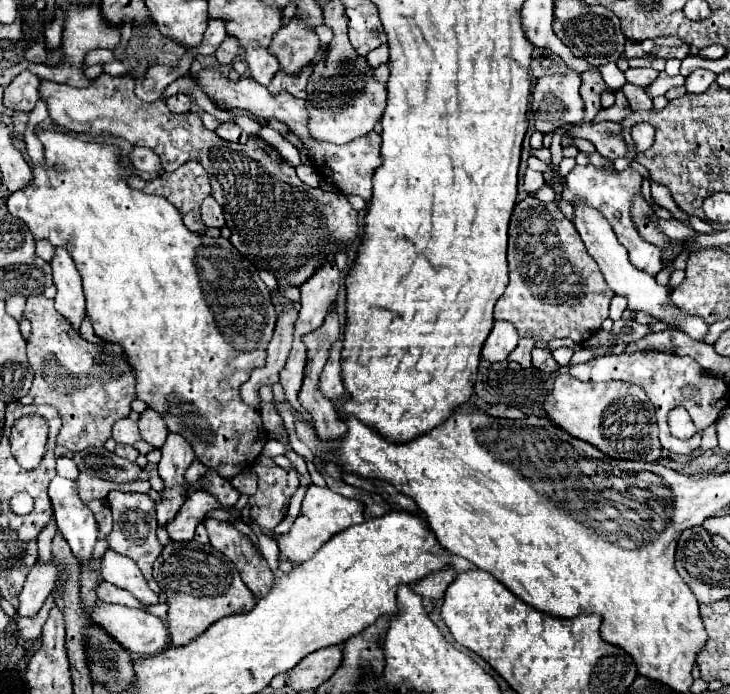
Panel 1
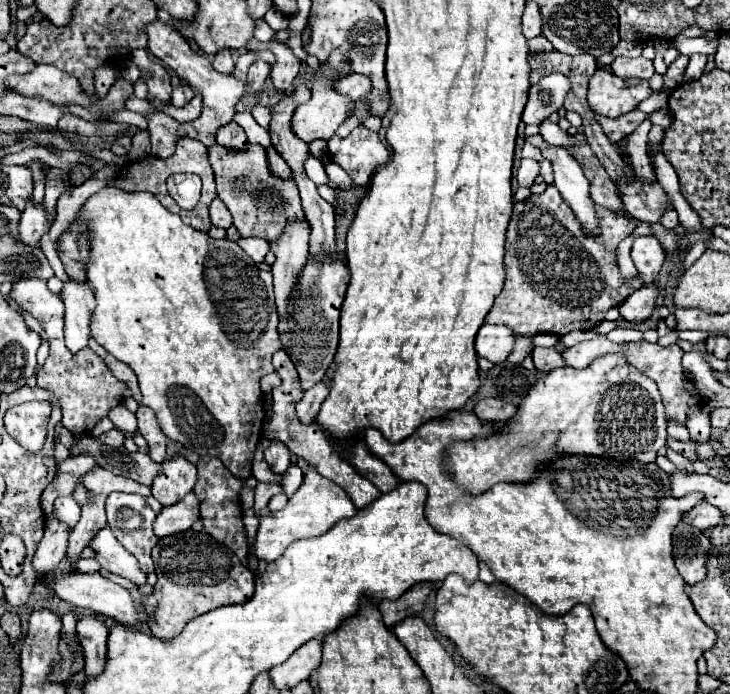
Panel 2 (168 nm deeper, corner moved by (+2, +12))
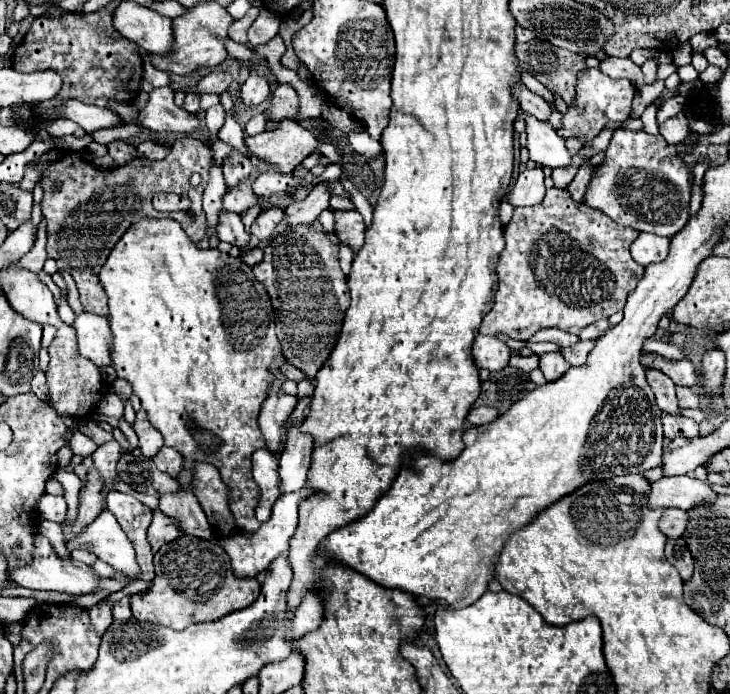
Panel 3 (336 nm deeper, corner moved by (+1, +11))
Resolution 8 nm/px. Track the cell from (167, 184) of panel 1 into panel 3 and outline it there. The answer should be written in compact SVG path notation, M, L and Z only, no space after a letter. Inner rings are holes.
M184 137L176 139L172 145L172 151L162 161L150 161L144 157L132 159L130 163L116 167L116 169L100 169L78 155L64 155L62 159L44 165L42 161L32 161L30 167L40 169L40 183L44 189L42 197L42 215L48 223L48 257L56 261L58 271L66 271L74 277L80 303L84 305L84 311L104 315L108 317L108 297L106 291L98 279L98 271L106 263L110 251L130 229L134 223L140 221L142 213L148 219L160 219L168 217L182 225L184 233L196 243L206 235L206 217L202 213L202 193L208 183L208 171L212 167L212 149L208 149L206 143ZM192 173L202 175L200 187L190 187L188 179ZM54 183L62 183L60 191L52 191ZM158 191L184 195L192 201L190 209L186 211L174 211L174 213L160 213L152 207L152 197Z

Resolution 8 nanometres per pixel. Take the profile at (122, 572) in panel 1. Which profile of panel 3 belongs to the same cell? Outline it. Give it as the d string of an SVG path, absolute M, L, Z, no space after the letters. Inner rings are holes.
M108 509L102 511L90 525L86 525L74 539L70 539L66 547L70 551L92 551L98 559L112 565L124 575L136 575L140 571L130 541L124 537L124 531Z

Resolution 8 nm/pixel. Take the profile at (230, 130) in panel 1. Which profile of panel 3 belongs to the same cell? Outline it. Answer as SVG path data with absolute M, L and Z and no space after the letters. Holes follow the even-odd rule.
M234 151L232 157L230 157L228 161L224 161L222 171L224 171L224 179L226 179L228 189L234 189L234 187L238 187L238 183L240 183L242 179L246 179L246 177L250 175L252 163L250 163L248 157L244 157L244 155L240 155L238 151Z

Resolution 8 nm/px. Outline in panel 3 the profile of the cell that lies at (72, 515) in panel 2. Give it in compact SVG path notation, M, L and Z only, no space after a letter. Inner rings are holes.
M42 495L40 497L40 503L38 503L38 509L42 515L42 519L46 521L56 521L56 523L62 523L64 517L66 517L66 501L64 497L58 497L58 495Z

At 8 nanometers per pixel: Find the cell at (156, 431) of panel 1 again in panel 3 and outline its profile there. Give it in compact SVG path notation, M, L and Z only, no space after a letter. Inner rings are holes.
M144 411L136 413L136 421L134 421L134 431L138 435L140 441L140 451L144 457L154 457L154 453L160 451L160 447L164 445L162 435L150 425L150 421L146 419Z

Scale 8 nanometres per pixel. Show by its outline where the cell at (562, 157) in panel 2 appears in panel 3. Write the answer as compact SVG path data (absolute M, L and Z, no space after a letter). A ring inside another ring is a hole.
M522 111L522 115L526 121L526 133L528 133L526 149L530 151L530 159L550 169L570 165L570 153L566 151L564 139L556 135L552 125L548 121L536 119L530 113Z

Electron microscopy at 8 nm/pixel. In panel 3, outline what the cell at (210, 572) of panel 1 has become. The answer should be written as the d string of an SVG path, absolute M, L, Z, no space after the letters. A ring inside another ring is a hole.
M186 537L162 545L154 555L156 577L152 585L130 597L132 615L138 621L158 623L172 629L186 629L192 623L218 621L228 613L248 607L260 595L260 583L256 579L238 579L230 569L230 557L216 541L198 541L198 537Z

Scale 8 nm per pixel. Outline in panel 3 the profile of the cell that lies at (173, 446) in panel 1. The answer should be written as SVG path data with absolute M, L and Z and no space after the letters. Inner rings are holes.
M180 489L178 493L172 493L168 497L160 497L160 507L158 507L166 517L172 517L178 521L178 527L182 533L198 537L198 539L212 539L212 527L194 497L192 489Z

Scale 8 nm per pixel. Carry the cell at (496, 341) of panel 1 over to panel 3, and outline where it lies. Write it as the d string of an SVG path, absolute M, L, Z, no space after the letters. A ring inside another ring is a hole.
M478 335L472 345L472 361L478 369L500 371L508 365L510 349L508 345L492 335Z

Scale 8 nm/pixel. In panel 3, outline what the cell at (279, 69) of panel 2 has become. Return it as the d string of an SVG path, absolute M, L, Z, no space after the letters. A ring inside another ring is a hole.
M278 85L272 93L270 107L266 109L266 121L274 123L272 129L278 129L284 119L296 119L298 115L298 95L290 85Z

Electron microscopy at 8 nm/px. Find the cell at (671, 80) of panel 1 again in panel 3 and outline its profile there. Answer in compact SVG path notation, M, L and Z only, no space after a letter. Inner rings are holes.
M584 69L578 73L574 105L570 105L566 113L562 113L562 127L556 129L556 133L562 139L576 137L584 143L592 141L608 121L626 121L630 117L630 105L634 95L636 89L628 79L612 79L600 69Z

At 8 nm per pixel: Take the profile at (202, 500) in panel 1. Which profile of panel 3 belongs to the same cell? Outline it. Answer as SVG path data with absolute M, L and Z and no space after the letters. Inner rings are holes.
M154 511L154 519L148 527L148 541L152 545L152 551L156 553L164 543L170 543L178 537L178 525L174 525L174 521L170 521L170 517L162 515L160 511Z

